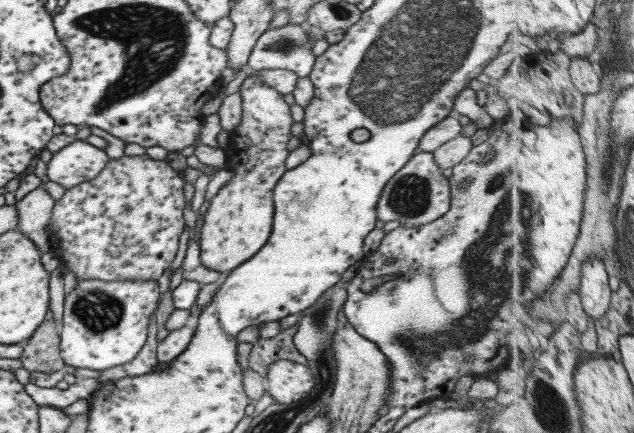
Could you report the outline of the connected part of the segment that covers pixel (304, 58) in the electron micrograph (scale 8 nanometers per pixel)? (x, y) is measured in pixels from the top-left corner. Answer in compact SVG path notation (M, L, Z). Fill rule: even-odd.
M287 24L268 29L254 45L246 66L251 71L280 68L295 72L299 78L309 76L316 62L311 40L305 33L306 26Z

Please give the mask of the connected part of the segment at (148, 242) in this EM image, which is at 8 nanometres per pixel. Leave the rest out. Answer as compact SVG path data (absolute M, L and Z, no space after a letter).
M122 156L110 162L91 181L65 189L54 203L49 224L54 246L53 255L80 280L136 281L158 280L164 270L170 267L176 252L178 240L184 228L182 210L186 204L183 175L168 163L168 160L152 160L143 156Z

